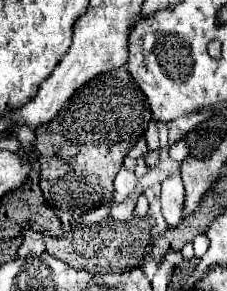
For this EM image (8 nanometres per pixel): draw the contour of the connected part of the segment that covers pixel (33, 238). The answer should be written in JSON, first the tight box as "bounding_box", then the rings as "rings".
{"bounding_box":[17,232,46,258],"rings":[[[37,232],[26,233],[24,242],[19,248],[17,255],[19,258],[27,258],[27,256],[42,254],[46,250],[46,244],[41,234]]]}

